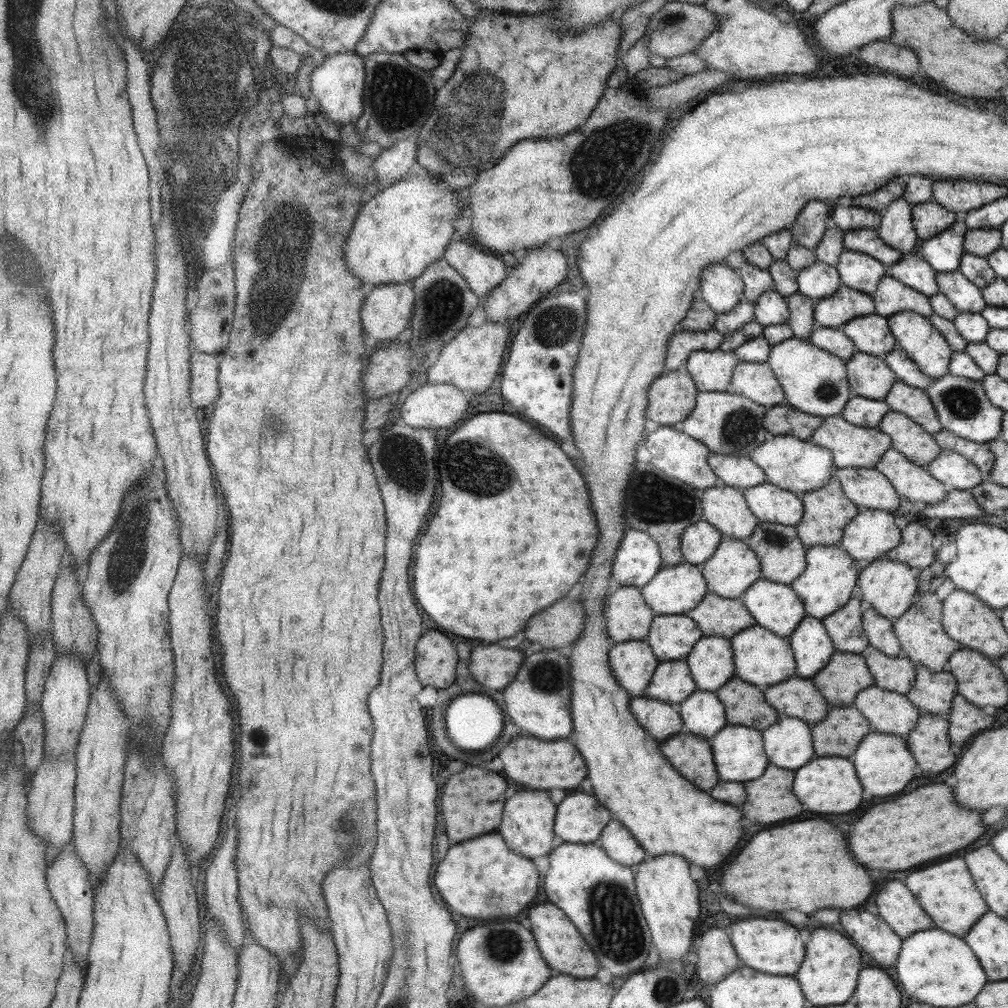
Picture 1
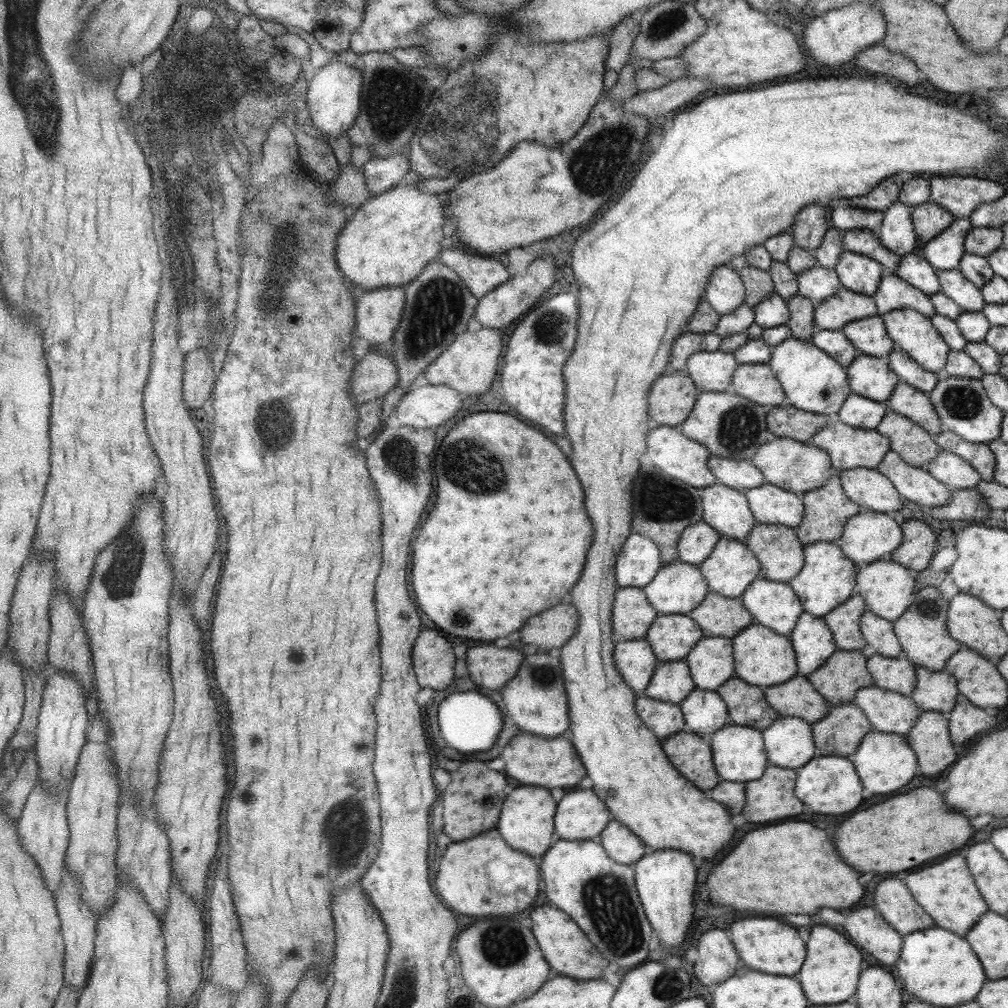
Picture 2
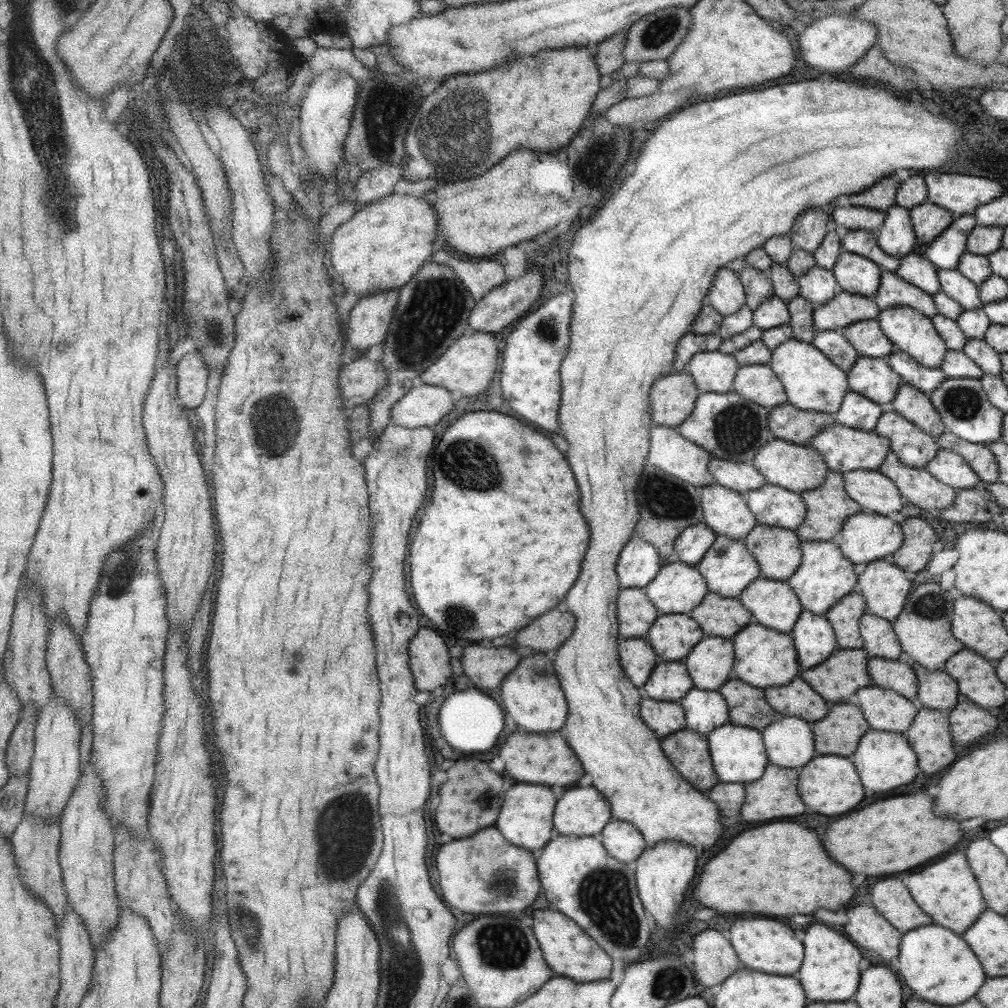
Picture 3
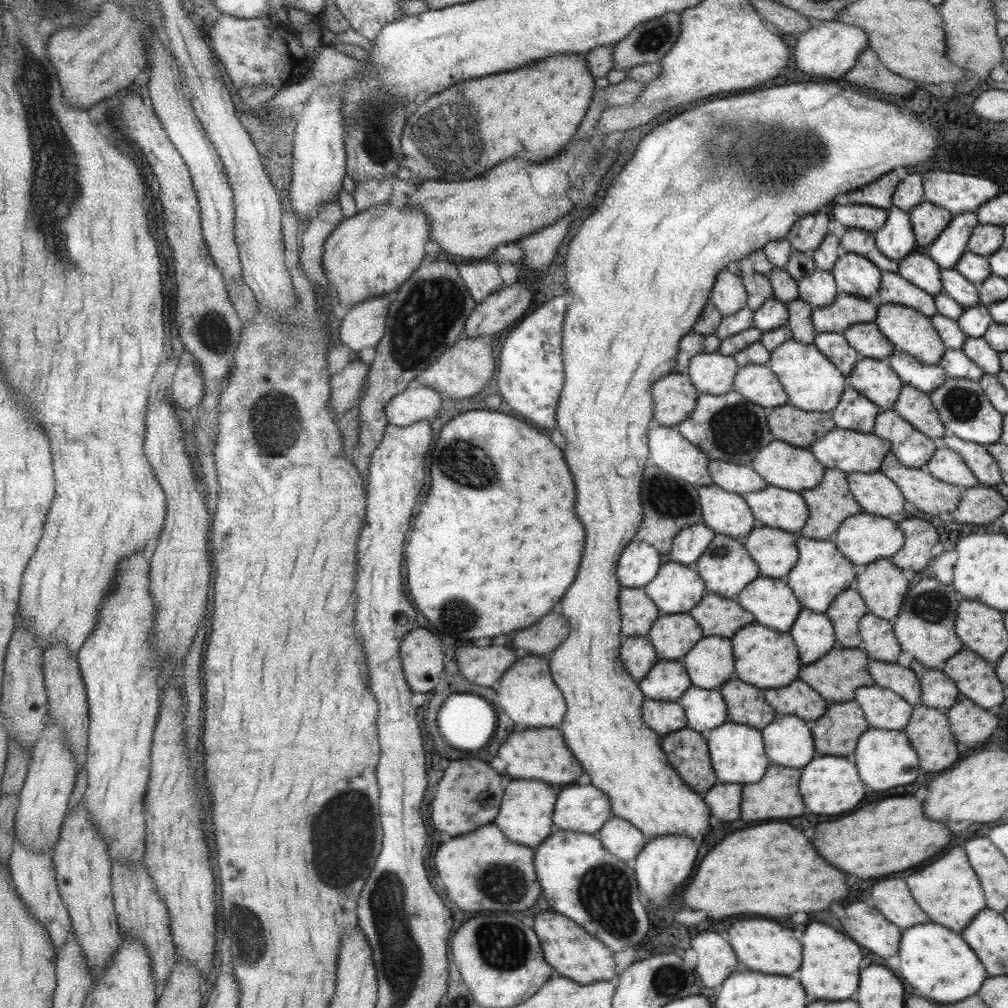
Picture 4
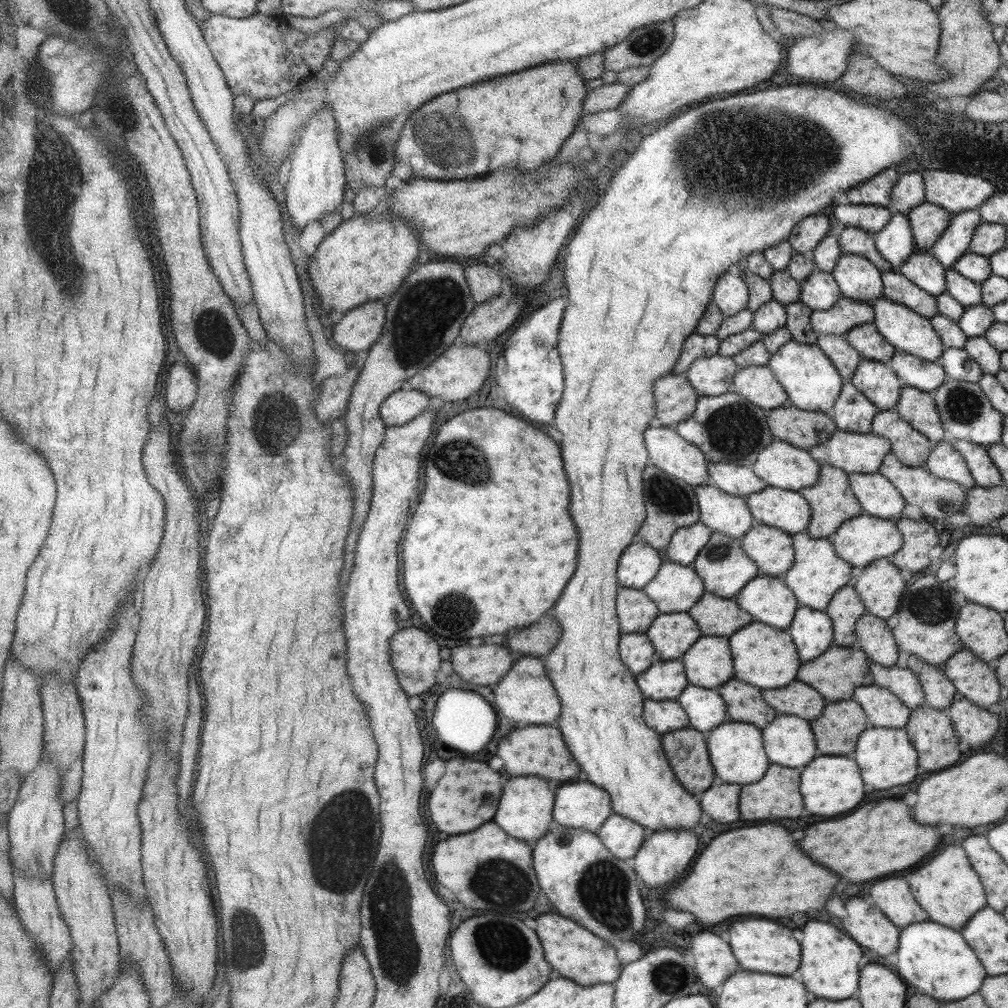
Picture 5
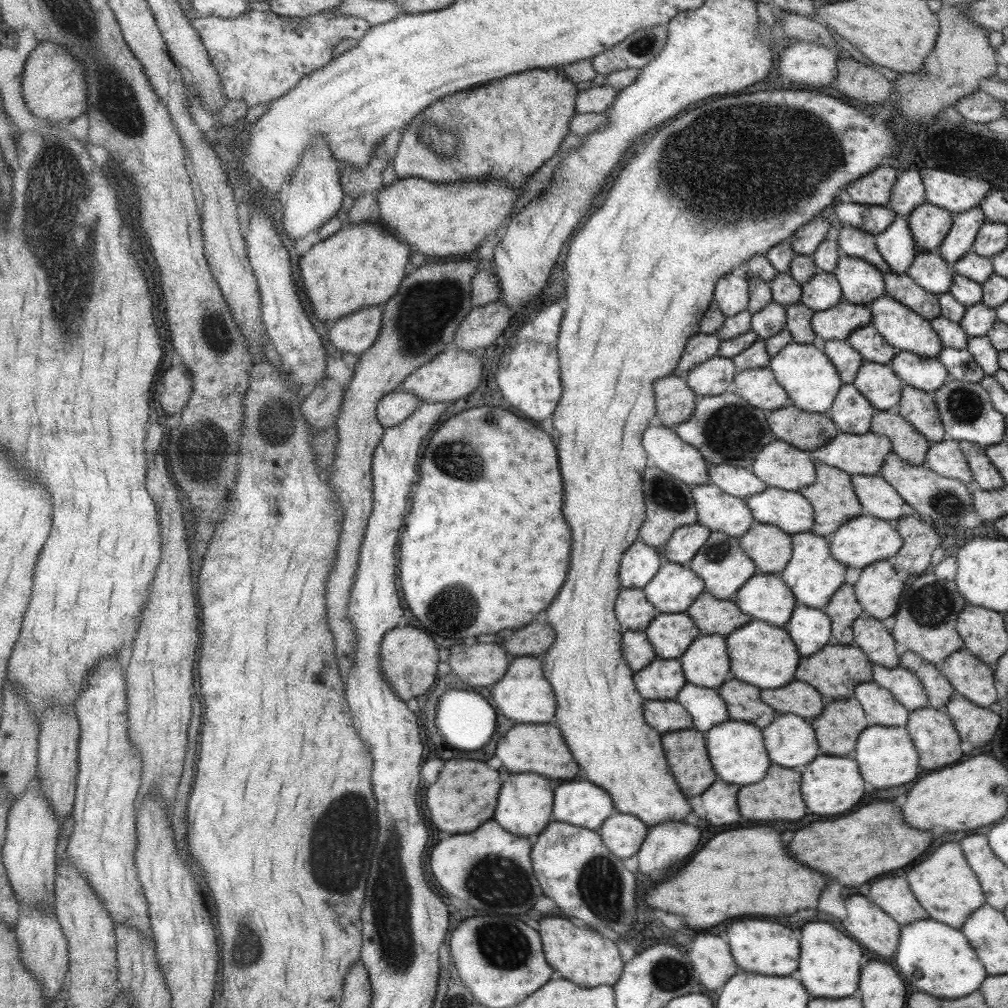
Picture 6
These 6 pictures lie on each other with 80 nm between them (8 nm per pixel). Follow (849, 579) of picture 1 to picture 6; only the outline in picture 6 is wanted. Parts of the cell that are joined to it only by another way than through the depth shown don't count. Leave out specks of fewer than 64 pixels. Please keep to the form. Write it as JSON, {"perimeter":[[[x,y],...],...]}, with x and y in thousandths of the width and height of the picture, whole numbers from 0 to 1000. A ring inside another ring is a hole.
{"perimeter":[[[803,526],[785,531],[785,538],[785,554],[773,568],[773,572],[788,589],[791,599],[816,604],[822,597],[824,590],[837,578],[836,569],[840,562],[830,558],[824,552],[821,533],[811,532]]]}

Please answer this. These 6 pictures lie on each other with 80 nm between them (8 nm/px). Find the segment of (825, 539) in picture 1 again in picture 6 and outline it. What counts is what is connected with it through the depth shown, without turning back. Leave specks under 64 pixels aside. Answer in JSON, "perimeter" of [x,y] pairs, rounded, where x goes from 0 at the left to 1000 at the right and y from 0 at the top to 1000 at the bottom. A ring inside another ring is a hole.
{"perimeter":[[[809,458],[808,461],[809,477],[803,482],[794,484],[792,489],[804,498],[808,506],[808,517],[804,527],[811,532],[821,533],[830,526],[831,522],[838,520],[839,516],[854,511],[855,502],[849,495],[843,470],[821,460]]]}

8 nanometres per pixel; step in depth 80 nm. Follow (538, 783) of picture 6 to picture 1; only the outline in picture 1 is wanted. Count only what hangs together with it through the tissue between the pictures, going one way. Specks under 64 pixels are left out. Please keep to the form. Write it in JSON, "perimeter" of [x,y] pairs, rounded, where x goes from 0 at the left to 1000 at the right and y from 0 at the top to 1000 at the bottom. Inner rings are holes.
{"perimeter":[[[513,784],[507,792],[501,794],[499,812],[493,825],[499,829],[503,841],[523,851],[544,848],[548,843],[549,818],[552,799],[545,794],[541,784]]]}

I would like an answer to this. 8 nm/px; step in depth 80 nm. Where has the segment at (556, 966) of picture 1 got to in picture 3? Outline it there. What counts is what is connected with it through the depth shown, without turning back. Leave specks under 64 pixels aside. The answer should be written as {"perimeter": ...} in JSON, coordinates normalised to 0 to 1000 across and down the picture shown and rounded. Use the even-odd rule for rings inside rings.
{"perimeter":[[[545,902],[531,903],[527,911],[529,911],[529,927],[547,962],[573,975],[588,974],[604,968],[606,950],[580,925],[576,925],[576,921],[568,913],[564,913],[557,905]]]}

